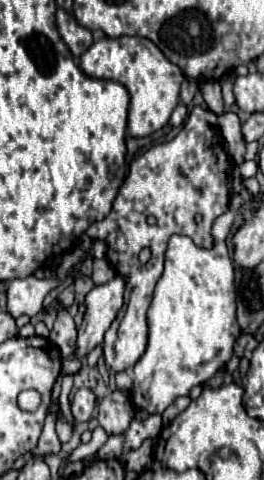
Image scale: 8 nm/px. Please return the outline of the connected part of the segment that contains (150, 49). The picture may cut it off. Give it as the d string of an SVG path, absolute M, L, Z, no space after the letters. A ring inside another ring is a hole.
M120 36L116 40L102 38L94 42L80 56L80 68L84 74L92 78L114 80L126 86L126 90L130 90L132 100L128 114L128 132L132 136L136 138L148 136L170 122L170 114L178 104L178 92L184 74L148 38L138 38L138 36Z

